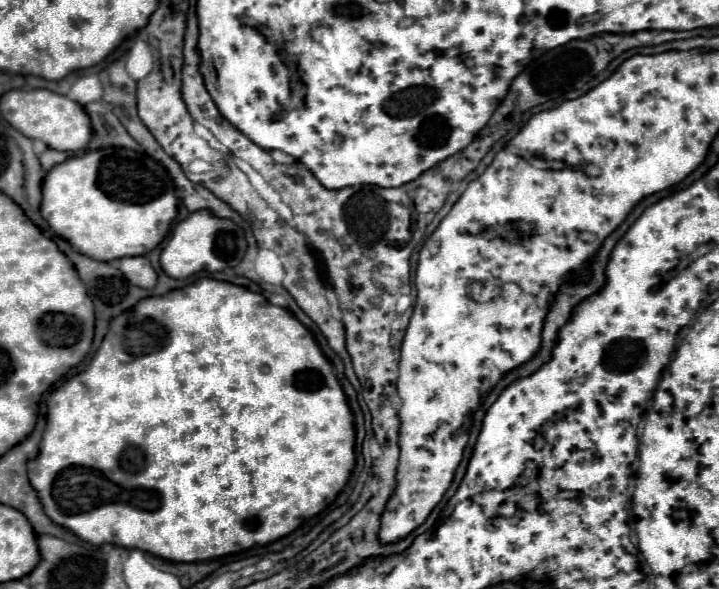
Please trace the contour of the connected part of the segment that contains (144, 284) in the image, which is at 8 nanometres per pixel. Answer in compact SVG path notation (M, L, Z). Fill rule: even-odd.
M122 257L116 267L124 273L124 277L142 289L152 289L156 285L156 271L152 269L146 257Z

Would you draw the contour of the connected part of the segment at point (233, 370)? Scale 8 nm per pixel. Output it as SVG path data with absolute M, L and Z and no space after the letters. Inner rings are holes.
M198 279L198 281L194 281L194 283L190 283L190 285L182 287L182 289L170 291L166 295L142 299L130 311L124 311L122 315L114 317L110 321L110 327L112 329L106 333L100 349L92 357L92 361L86 367L86 371L80 373L80 375L76 375L76 377L72 377L72 379L68 379L68 381L64 381L58 389L54 389L50 393L50 397L48 397L48 423L46 423L46 431L44 431L44 437L42 437L42 443L40 443L40 455L28 461L28 479L30 479L30 485L38 493L38 499L42 503L46 515L56 525L66 527L76 537L80 537L82 541L88 541L92 545L112 543L112 545L120 545L120 547L126 547L126 549L140 549L140 551L158 555L162 559L174 561L174 563L194 563L194 561L208 561L208 559L224 557L224 555L230 555L230 553L240 553L242 549L250 549L254 545L272 543L272 541L276 541L276 539L292 533L298 527L298 519L310 519L310 517L318 515L320 511L324 511L336 499L336 495L342 491L342 487L346 485L346 481L350 477L350 471L354 469L354 461L356 461L354 459L354 417L352 417L352 413L348 409L348 403L346 403L342 387L338 385L336 377L332 375L330 363L320 353L320 349L318 349L316 341L312 339L310 331L290 311L286 311L282 307L276 307L276 305L270 305L264 299L264 295L252 293L252 291L248 291L244 287L238 287L238 285L232 285L232 283L226 283L226 281L216 281L216 279Z

